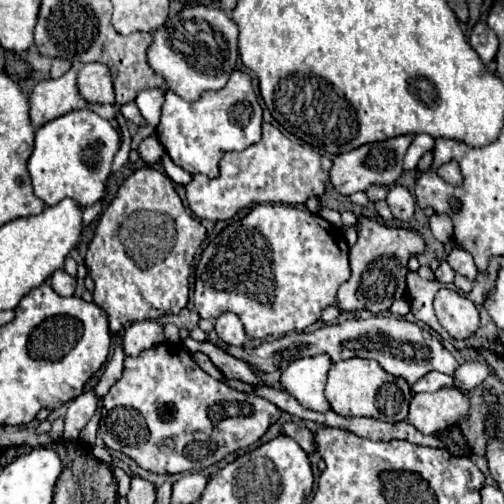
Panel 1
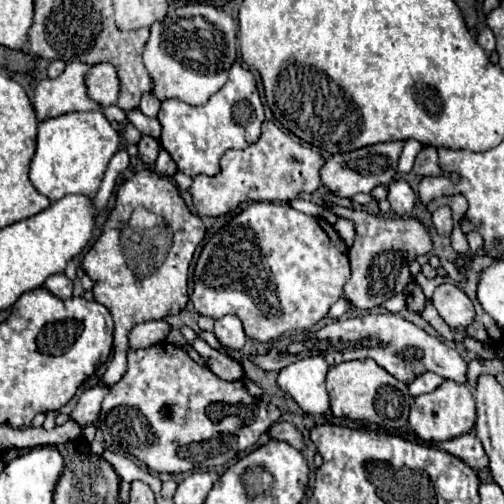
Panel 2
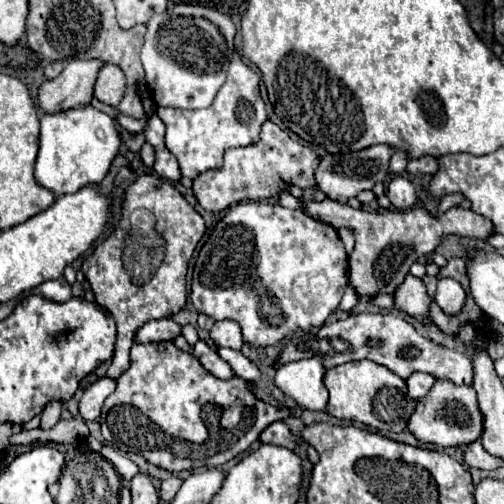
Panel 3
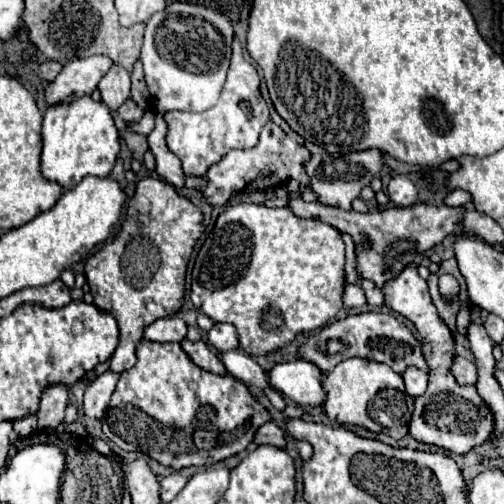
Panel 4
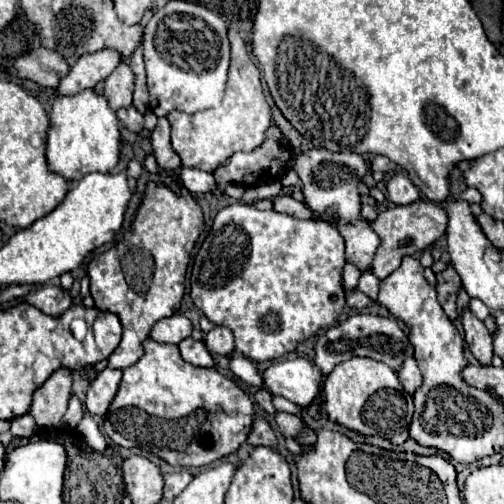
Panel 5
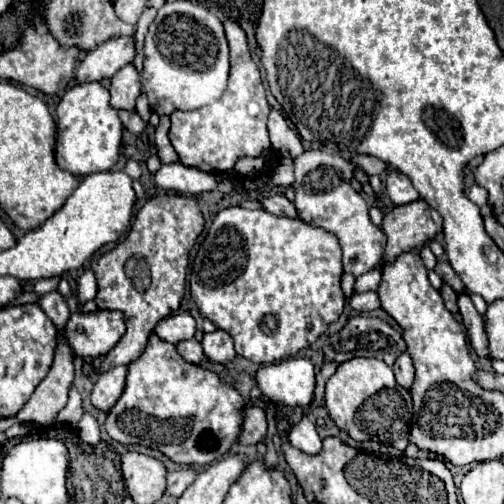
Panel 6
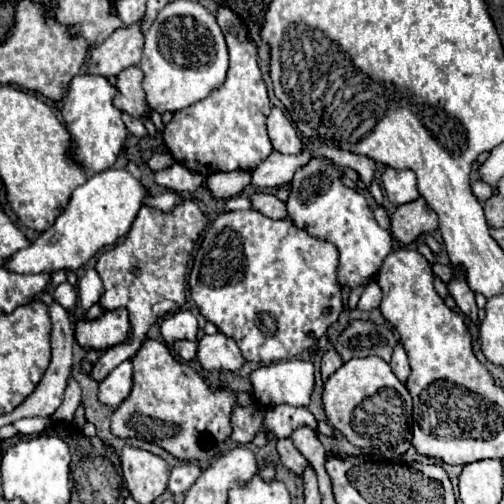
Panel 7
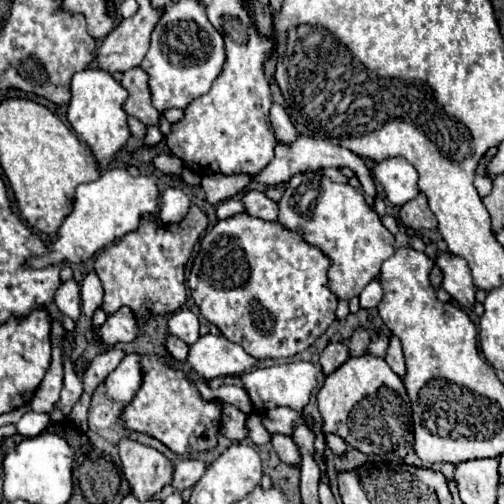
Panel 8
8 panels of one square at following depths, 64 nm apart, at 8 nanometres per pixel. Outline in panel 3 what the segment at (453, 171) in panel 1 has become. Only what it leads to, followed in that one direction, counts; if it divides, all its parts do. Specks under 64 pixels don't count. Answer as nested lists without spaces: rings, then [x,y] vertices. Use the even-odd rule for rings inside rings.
[[[424,156],[420,160],[410,160],[406,166],[408,174],[436,174],[438,172],[438,162],[430,156]]]

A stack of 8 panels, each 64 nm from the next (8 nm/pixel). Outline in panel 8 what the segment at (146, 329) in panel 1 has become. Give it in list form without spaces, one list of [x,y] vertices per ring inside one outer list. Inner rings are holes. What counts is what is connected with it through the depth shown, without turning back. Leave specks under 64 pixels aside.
[[[178,310],[168,320],[168,334],[178,336],[186,344],[194,344],[200,338],[200,322],[198,316],[190,310]]]

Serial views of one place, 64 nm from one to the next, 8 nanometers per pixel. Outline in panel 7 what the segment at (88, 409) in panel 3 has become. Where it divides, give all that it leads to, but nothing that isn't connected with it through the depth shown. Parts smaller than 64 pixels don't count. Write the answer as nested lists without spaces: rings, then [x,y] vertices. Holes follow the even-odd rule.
[[[132,360],[122,362],[118,368],[114,368],[102,382],[100,382],[100,402],[108,406],[120,406],[128,392],[132,390]]]

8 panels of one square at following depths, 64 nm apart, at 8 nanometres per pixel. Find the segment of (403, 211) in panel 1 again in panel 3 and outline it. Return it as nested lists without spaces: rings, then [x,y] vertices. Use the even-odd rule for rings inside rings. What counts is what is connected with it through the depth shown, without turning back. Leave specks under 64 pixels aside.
[[[402,176],[392,178],[392,182],[388,184],[388,190],[386,190],[386,196],[390,198],[394,208],[398,208],[398,210],[408,210],[408,208],[412,208],[416,204],[414,186],[412,186],[410,180],[406,180]]]

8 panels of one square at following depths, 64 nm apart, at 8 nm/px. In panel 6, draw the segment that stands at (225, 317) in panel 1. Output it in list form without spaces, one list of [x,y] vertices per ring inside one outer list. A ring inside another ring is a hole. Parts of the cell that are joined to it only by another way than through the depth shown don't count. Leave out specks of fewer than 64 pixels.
[[[216,330],[212,334],[204,334],[202,338],[202,350],[208,362],[218,362],[218,364],[228,364],[236,358],[234,350],[234,340],[228,332]]]

